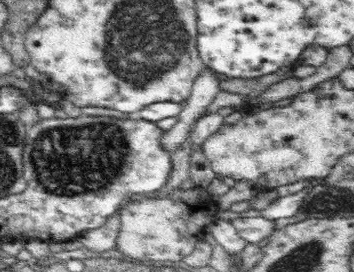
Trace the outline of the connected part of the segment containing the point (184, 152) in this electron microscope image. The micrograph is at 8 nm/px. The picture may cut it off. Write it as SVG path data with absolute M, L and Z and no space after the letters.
M189 141L180 143L178 150L171 157L170 177L167 184L154 193L132 195L124 201L121 209L123 209L129 202L134 202L141 198L168 198L175 188L179 188L185 180L189 179L189 158L191 152Z

